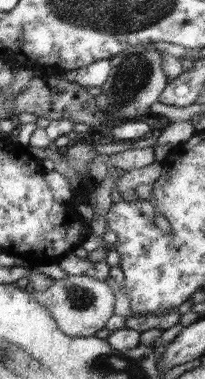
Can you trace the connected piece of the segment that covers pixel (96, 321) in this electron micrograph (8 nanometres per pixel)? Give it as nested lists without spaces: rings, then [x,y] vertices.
[[[70,275],[55,282],[46,291],[32,290],[32,295],[42,307],[48,309],[52,319],[56,321],[60,331],[70,337],[90,337],[96,331],[104,329],[106,323],[114,315],[114,292],[105,280],[94,279],[86,275]]]

